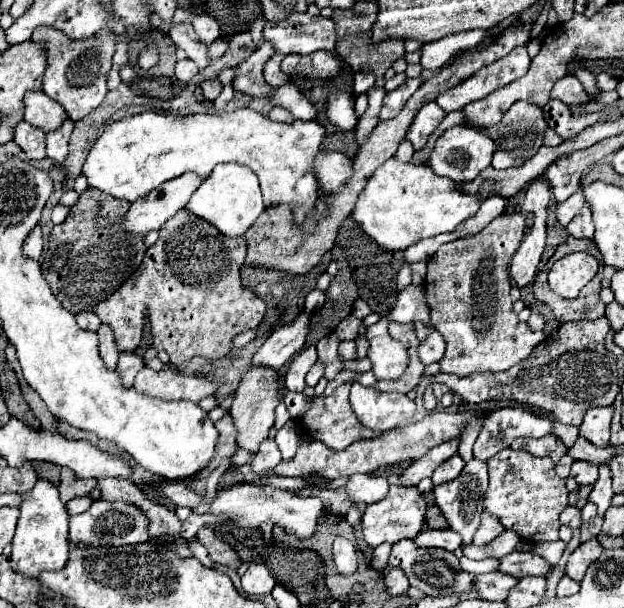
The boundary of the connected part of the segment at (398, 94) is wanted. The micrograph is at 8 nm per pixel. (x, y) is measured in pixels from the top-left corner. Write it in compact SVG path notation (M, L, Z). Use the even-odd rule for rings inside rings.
M421 76L407 78L405 84L395 88L393 92L387 92L385 100L383 100L383 108L381 108L379 120L389 120L389 118L397 116L397 112L401 112L401 108L405 106L405 100L409 100L409 96L421 86L421 82L423 82Z

